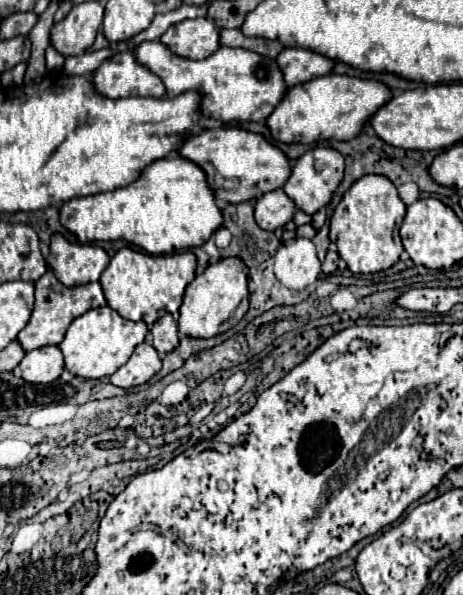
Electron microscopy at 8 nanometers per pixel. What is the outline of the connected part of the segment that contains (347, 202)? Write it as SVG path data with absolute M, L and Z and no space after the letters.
M363 176L345 192L331 216L331 242L337 244L339 256L347 262L353 274L371 274L391 268L401 252L399 226L405 218L405 204L397 194L397 188L385 176Z

